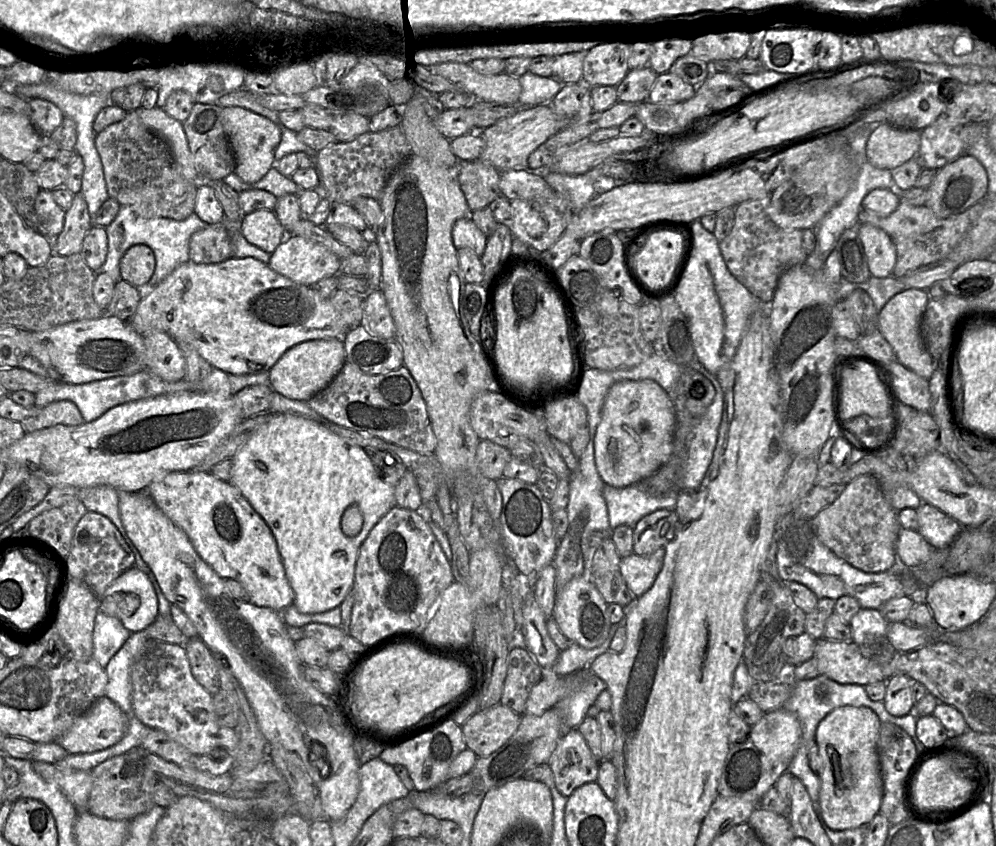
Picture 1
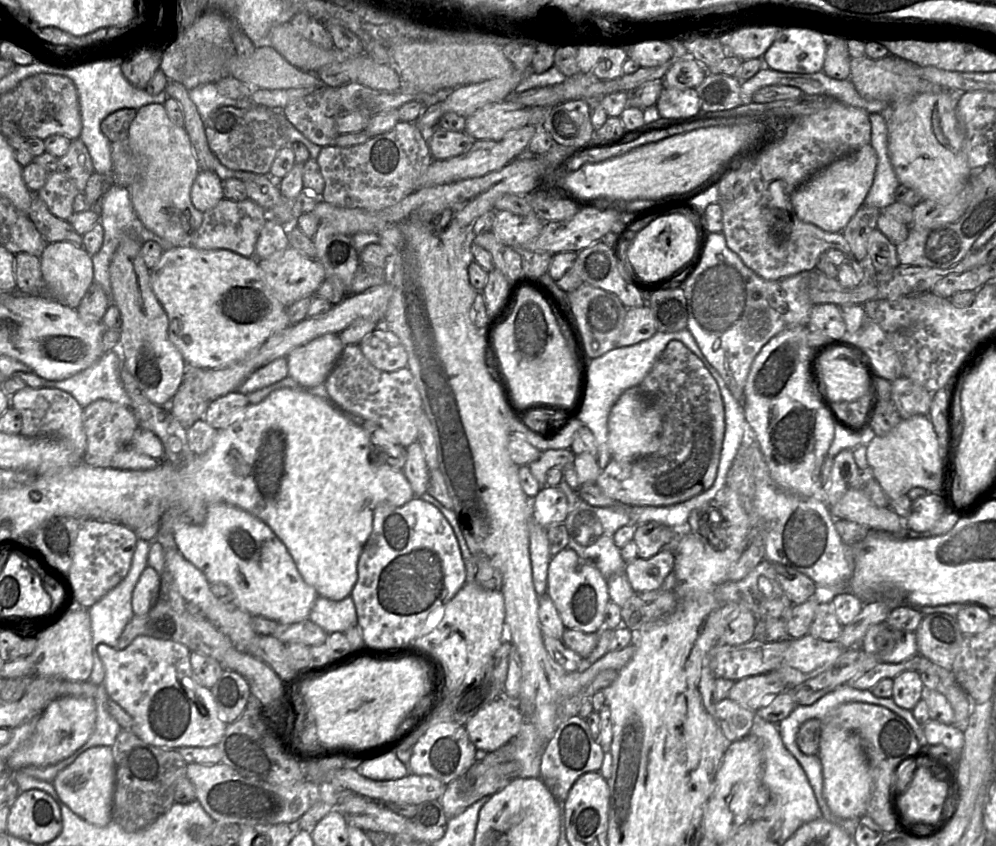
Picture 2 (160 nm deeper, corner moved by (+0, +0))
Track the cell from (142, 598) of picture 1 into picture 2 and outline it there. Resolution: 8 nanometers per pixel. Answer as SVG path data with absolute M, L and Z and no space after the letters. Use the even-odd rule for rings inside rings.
M146 567L132 593L132 610L136 616L147 614L156 604L159 596L161 579L158 572Z

